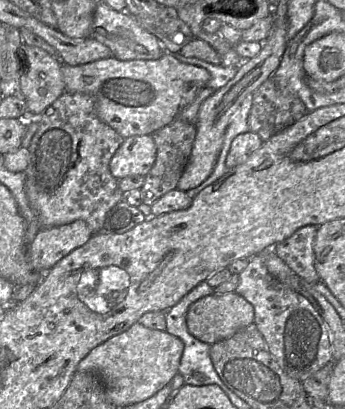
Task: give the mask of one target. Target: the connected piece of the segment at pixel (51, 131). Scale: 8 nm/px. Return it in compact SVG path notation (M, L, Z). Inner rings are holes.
M65 91L45 109L37 121L39 127L28 147L30 163L25 171L25 191L39 217L40 228L83 220L93 233L101 232L109 210L124 199L119 180L111 174L109 163L125 138L98 117L94 100L86 93Z

